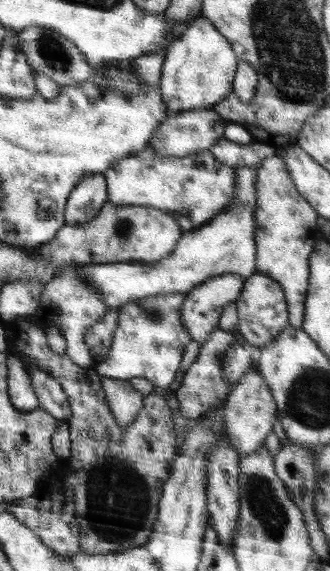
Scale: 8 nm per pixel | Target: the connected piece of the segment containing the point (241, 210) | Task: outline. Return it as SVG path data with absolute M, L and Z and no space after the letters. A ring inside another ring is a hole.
M235 167L236 170L236 192L233 193L232 204L229 208L217 215L208 224L186 232L180 244L176 245L173 252L163 260L149 264L129 263L108 263L108 264L80 264L78 269L82 275L96 285L96 289L103 293L105 305L109 310L124 308L133 300L140 300L142 297L156 296L162 293L187 293L191 292L197 285L224 273L241 274L246 279L255 274L256 271L256 233L259 229L256 225L256 211L258 204L257 184L259 171L254 167Z

